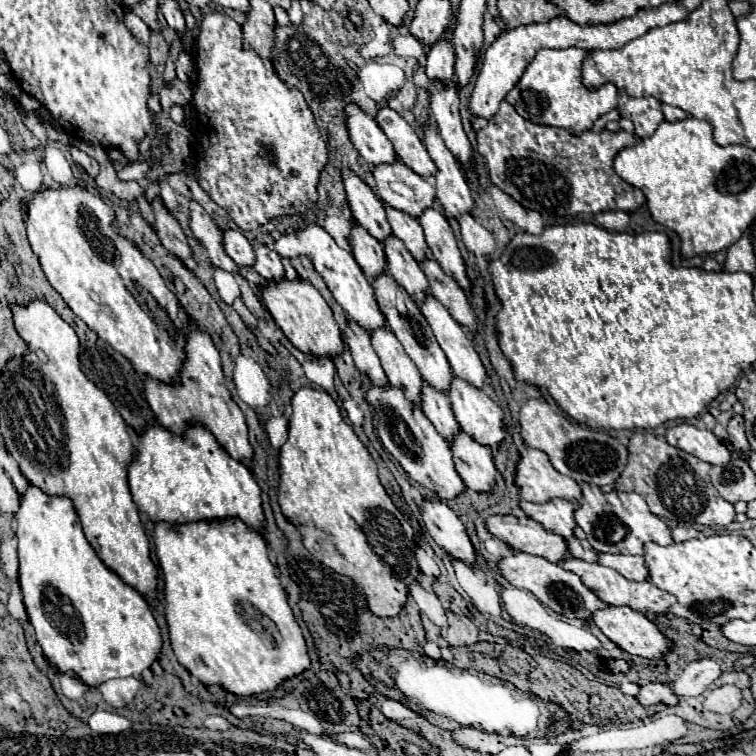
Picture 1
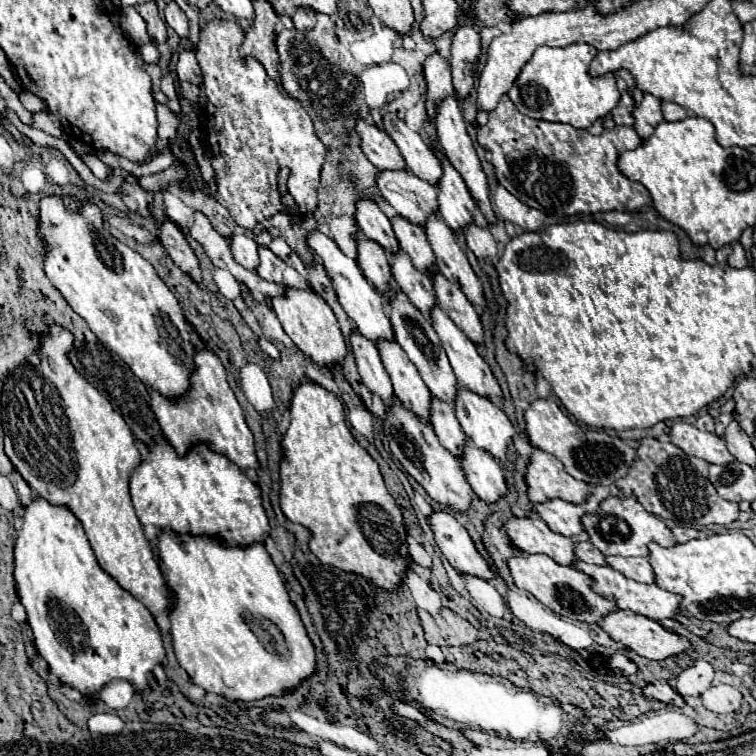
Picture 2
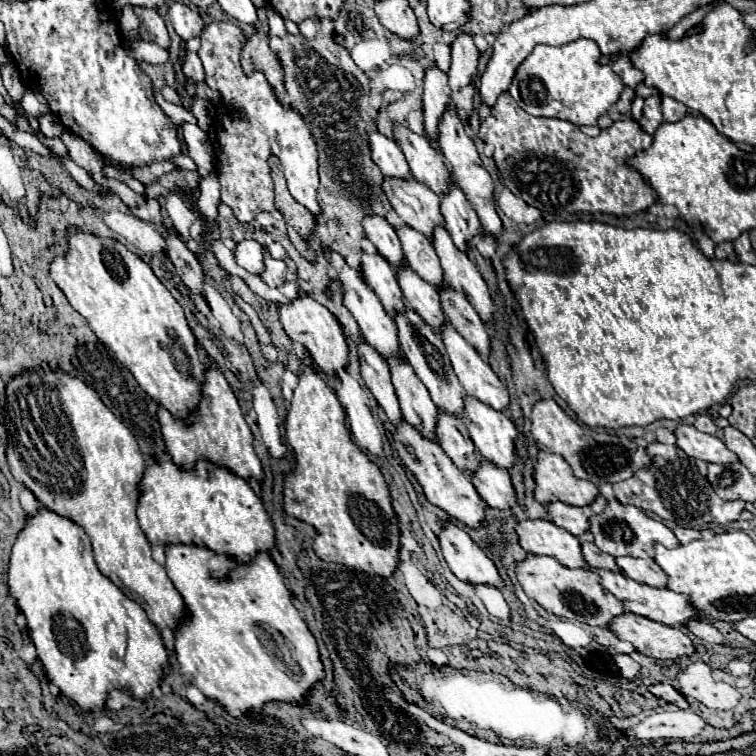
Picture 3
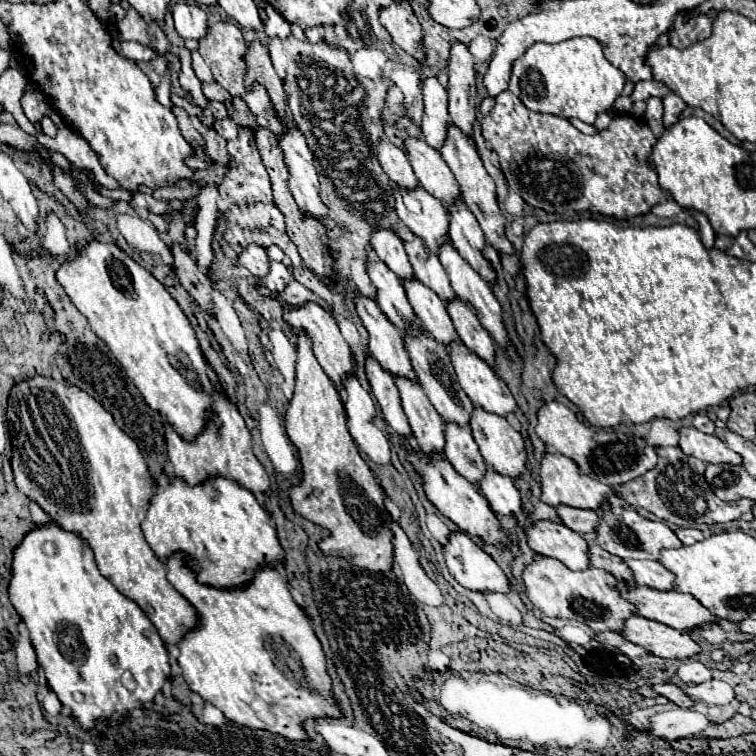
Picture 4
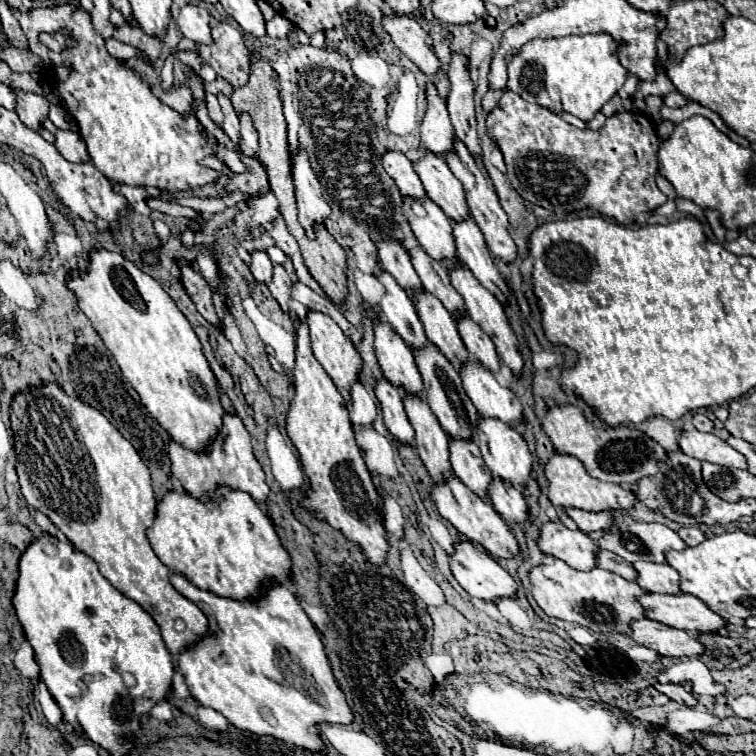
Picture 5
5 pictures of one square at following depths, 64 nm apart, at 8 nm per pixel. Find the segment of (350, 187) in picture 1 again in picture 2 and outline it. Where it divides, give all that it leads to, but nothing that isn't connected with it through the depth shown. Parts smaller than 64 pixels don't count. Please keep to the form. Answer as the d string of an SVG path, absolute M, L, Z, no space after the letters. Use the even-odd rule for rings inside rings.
M372 198L356 200L356 224L364 236L376 240L386 252L394 252L398 248L390 220Z

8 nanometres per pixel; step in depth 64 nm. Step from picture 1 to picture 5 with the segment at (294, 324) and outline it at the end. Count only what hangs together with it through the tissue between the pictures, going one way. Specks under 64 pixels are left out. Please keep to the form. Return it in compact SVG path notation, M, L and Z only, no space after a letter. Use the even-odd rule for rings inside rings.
M308 310L304 320L310 326L312 350L316 360L322 364L322 368L340 390L350 390L350 386L358 380L362 364L356 348L346 340L344 332L328 314Z

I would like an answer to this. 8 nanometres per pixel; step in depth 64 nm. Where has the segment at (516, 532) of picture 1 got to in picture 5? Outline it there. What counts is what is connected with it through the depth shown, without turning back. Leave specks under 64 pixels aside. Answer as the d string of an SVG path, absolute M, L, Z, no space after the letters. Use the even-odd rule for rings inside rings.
M546 522L538 532L538 548L554 558L564 560L576 570L592 570L594 560L594 542L580 530L570 530L560 522Z

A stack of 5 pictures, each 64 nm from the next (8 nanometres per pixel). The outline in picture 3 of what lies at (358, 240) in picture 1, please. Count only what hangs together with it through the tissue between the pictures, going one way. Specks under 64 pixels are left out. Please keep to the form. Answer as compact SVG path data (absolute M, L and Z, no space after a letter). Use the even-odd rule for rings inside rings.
M362 254L362 276L366 280L366 284L376 292L376 296L380 298L384 310L394 316L396 312L404 312L404 298L402 298L402 290L396 282L396 272L394 268L390 268L390 262L376 254Z

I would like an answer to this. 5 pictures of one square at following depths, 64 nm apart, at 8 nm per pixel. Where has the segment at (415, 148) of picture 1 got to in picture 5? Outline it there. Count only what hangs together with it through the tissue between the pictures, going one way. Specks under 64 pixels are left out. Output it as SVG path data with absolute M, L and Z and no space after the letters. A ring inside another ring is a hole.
M424 150L422 158L414 162L414 170L424 184L428 198L432 198L452 220L460 220L460 216L468 216L464 188L460 180L450 172L442 156Z

